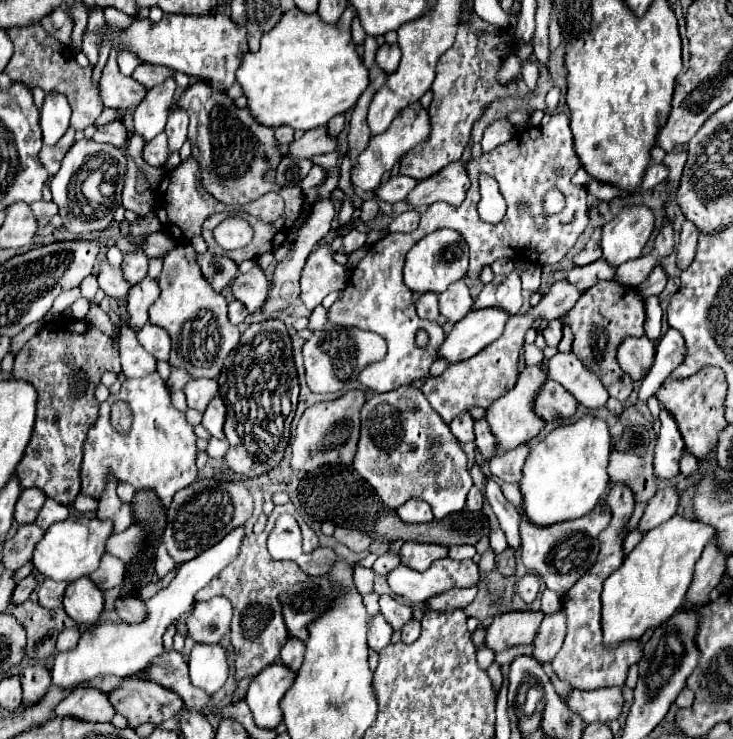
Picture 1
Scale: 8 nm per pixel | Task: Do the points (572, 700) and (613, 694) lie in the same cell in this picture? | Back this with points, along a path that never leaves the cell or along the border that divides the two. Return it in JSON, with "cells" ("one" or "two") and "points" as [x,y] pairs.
{"cells":"one","points":[[578,703]]}

